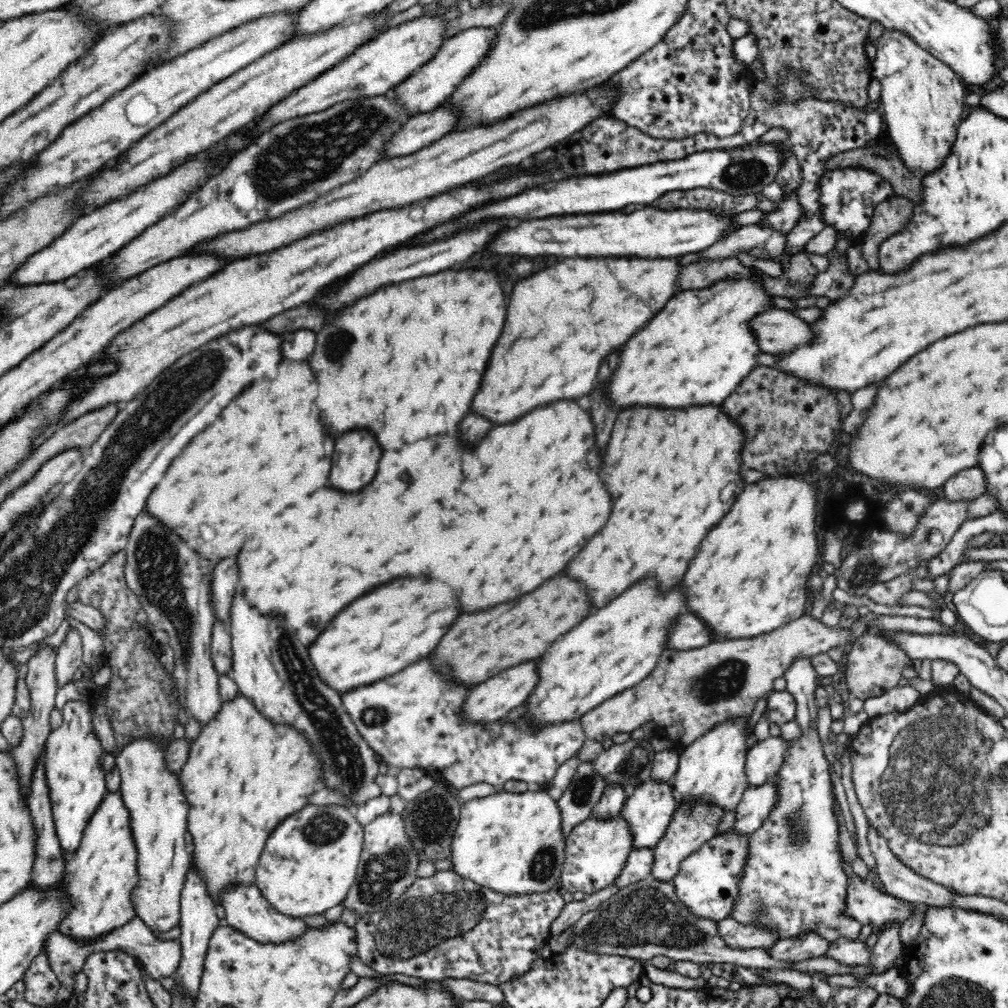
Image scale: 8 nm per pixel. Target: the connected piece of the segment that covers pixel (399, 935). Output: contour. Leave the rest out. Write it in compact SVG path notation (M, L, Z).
M453 870L435 872L428 878L417 878L412 886L394 902L390 902L384 910L374 912L374 914L362 914L358 916L355 924L355 939L357 944L357 956L360 960L370 966L378 974L406 974L406 976L415 976L422 978L427 982L438 982L443 978L456 978L474 980L474 982L485 982L486 984L500 985L508 982L515 976L524 974L530 970L532 963L541 958L540 949L550 938L550 925L556 920L562 908L564 908L564 899L560 889L549 890L542 894L524 894L524 896L504 896L498 894L489 888L484 888L467 878L456 874Z

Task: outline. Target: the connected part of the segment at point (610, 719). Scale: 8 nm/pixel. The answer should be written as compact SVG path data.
M804 614L772 632L754 638L714 640L710 644L690 650L666 649L660 655L654 670L642 682L604 700L600 706L592 708L580 718L584 735L587 740L603 743L606 738L612 739L614 734L631 734L646 722L656 722L660 734L664 734L666 739L682 746L691 746L718 725L736 721L737 718L750 718L756 708L756 702L773 690L774 680L782 678L784 672L790 668L790 664L794 664L794 660L826 653L834 646L847 648L846 642L849 636L849 628L840 629L838 626L830 628L810 614Z

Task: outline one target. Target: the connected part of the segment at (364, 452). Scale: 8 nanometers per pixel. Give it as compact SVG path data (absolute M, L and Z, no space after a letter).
M350 432L336 442L334 468L330 472L330 484L344 492L358 492L368 486L380 462L378 442L370 432Z

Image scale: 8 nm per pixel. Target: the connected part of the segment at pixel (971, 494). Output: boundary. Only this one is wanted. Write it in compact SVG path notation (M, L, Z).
M977 465L966 468L958 474L950 477L950 480L943 486L941 494L946 500L976 500L985 492L986 488L984 471Z

